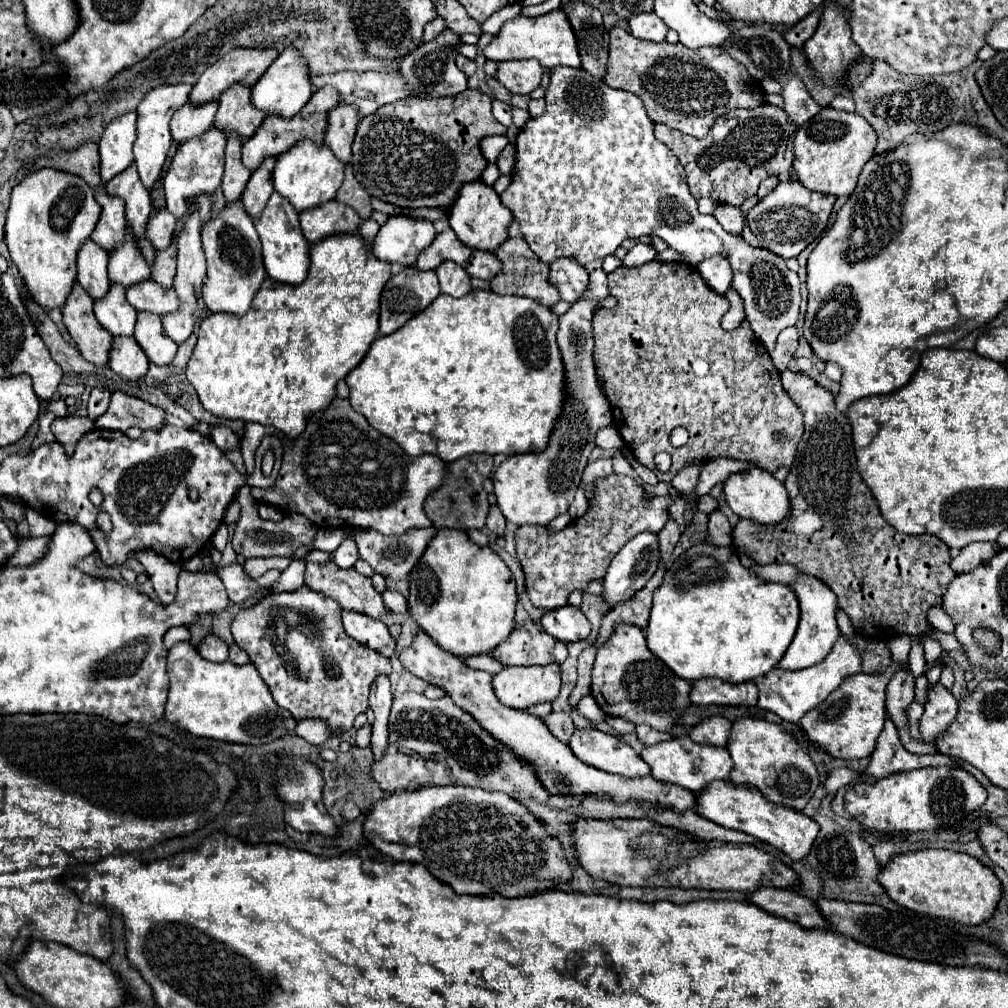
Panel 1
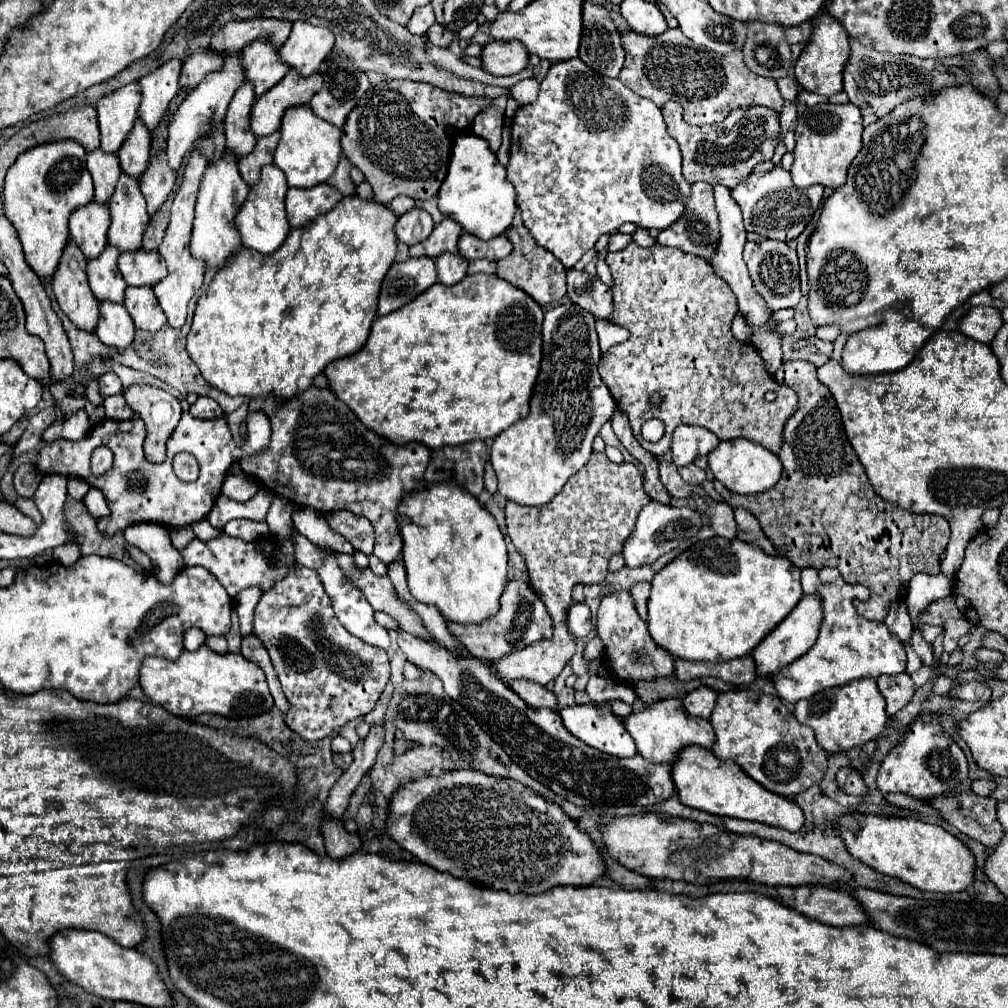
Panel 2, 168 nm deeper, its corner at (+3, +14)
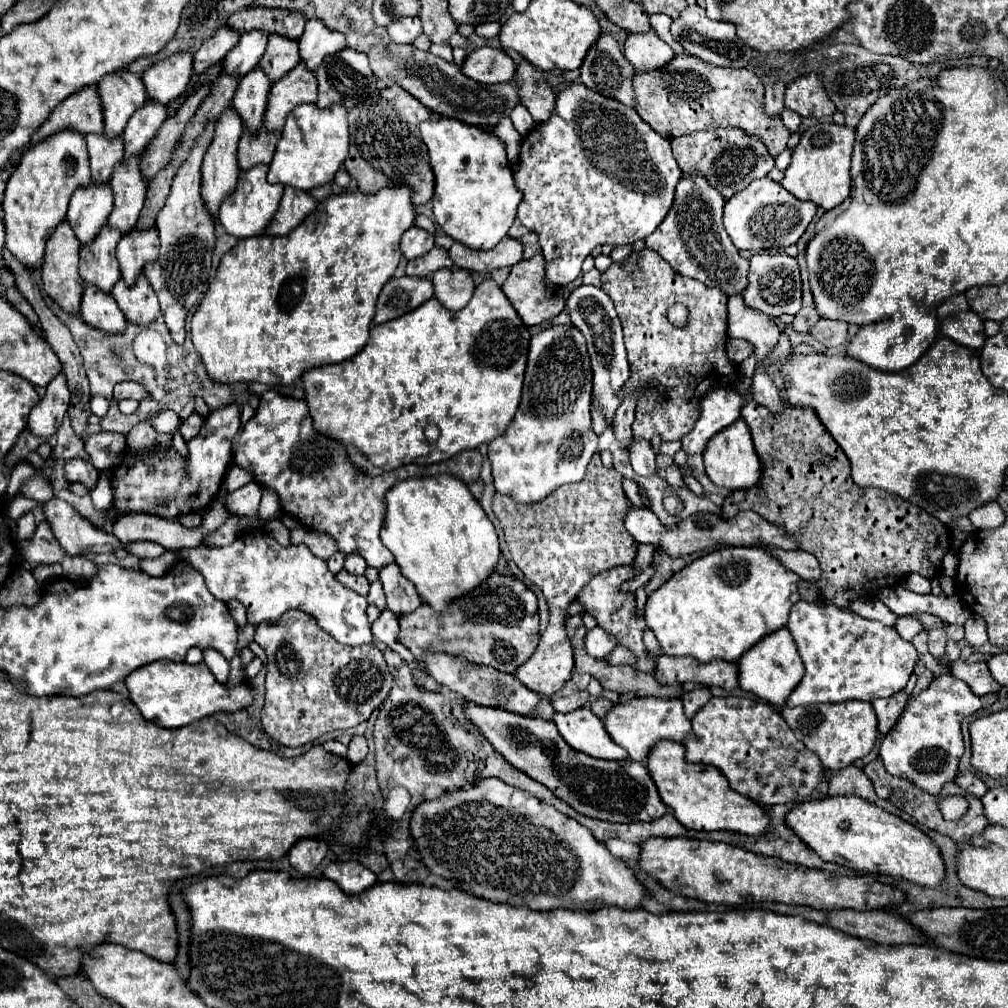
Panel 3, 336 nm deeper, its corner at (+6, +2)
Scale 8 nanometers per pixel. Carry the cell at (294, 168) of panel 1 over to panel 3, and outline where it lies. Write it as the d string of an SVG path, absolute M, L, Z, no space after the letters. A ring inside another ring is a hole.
M301 104L291 114L281 132L273 162L269 164L267 182L293 186L297 190L313 190L323 184L329 184L347 158L349 130L347 130L347 112L341 104L319 110L315 104Z

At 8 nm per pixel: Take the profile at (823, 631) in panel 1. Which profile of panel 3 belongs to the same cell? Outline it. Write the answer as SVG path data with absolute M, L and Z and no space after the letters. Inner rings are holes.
M787 628L769 634L751 650L747 650L743 658L739 658L739 686L775 706L785 704L791 690L795 690L795 686L801 682L803 672L803 660L799 658L799 650L795 650L795 640L791 638L791 632L787 632Z

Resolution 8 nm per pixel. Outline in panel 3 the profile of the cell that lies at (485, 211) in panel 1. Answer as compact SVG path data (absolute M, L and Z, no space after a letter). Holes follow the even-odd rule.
M453 118L427 120L419 128L435 172L433 214L437 224L447 236L473 250L495 248L507 236L523 198L513 184L503 142L495 134Z

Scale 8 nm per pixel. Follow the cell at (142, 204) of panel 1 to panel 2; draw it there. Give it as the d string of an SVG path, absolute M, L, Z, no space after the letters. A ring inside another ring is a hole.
M136 118L134 128L130 130L126 142L118 150L118 158L124 174L130 174L136 180L140 180L142 172L150 162L150 140L152 140L150 130L140 118Z

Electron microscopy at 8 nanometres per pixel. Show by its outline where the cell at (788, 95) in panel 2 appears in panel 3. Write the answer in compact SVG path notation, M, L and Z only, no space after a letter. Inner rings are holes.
M787 108L783 110L781 120L783 120L783 124L785 124L791 132L797 132L797 128L799 128L799 124L801 124L801 116L795 114L793 110L787 110Z

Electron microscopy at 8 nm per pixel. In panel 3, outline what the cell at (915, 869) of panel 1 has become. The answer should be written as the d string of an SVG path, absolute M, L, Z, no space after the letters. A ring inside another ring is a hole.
M827 796L815 802L803 802L787 814L787 824L827 862L869 874L899 876L923 888L935 888L939 882L945 882L945 866L939 846L913 824L865 802L863 798Z

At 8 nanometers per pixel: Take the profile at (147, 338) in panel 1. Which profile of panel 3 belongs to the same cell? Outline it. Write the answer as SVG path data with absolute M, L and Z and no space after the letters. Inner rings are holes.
M139 276L135 286L127 286L123 280L117 282L111 296L115 298L115 302L119 304L127 322L131 322L131 324L149 326L159 316L157 296L153 294L153 288L149 286L145 276Z

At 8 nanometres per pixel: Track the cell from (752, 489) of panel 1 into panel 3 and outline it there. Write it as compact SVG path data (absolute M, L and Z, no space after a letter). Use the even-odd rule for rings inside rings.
M737 420L731 426L727 426L725 430L721 430L719 434L715 434L703 452L703 460L705 460L707 476L711 478L713 484L721 488L749 490L751 486L755 486L755 482L759 482L759 456L755 454L751 432L745 420Z

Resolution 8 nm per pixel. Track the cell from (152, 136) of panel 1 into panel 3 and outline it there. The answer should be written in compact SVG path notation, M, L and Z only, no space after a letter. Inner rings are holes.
M175 54L163 62L153 64L143 74L147 98L167 106L177 96L181 96L189 84L191 74L193 74L191 64L193 64L191 54Z

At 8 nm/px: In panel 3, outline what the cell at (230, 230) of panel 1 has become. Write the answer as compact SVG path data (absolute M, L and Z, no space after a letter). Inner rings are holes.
M229 106L223 116L219 118L217 126L215 126L215 138L205 154L205 160L203 160L203 166L201 166L201 198L203 198L203 204L205 204L205 210L207 214L215 220L217 214L219 214L219 206L223 204L223 200L227 196L231 196L235 192L235 186L237 186L237 180L239 180L239 166L237 166L237 144L239 144L239 138L243 134L243 126L241 126L241 120L239 116L233 112L233 108Z

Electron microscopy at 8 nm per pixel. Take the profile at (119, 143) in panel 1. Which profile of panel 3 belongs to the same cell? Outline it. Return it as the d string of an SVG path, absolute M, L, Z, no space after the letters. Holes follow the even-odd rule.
M129 70L103 78L97 86L97 92L101 98L107 138L121 136L127 120L133 116L135 110L145 106L147 100L141 78L131 74Z

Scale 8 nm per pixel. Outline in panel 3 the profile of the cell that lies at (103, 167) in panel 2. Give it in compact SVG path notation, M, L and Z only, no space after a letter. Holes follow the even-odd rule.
M85 136L91 164L91 180L93 184L107 184L115 166L123 158L123 140L109 140L107 136Z

